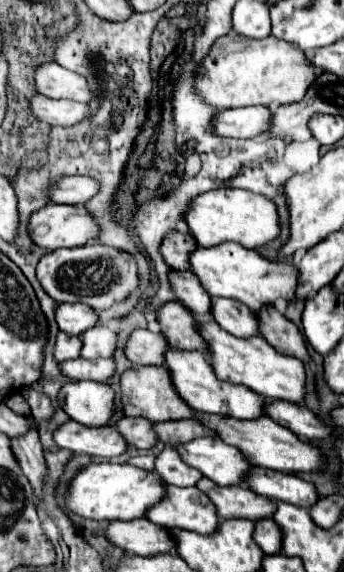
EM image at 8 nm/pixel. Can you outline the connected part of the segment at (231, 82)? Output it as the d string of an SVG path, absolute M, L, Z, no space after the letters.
M228 34L216 40L210 54L204 58L202 72L198 72L196 76L196 90L204 96L206 102L218 106L220 110L238 108L238 106L258 106L258 104L276 108L282 104L292 104L294 100L302 100L302 96L306 94L306 88L314 82L318 74L320 70L314 68L306 60L306 54L294 44L284 44L282 40L274 36L262 38L262 40L248 40L246 36L240 36L240 34Z

